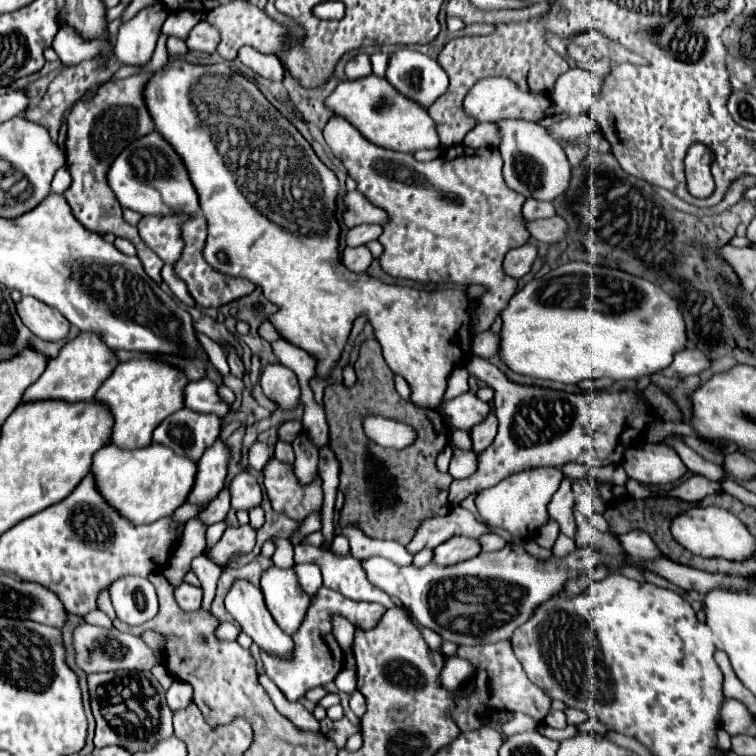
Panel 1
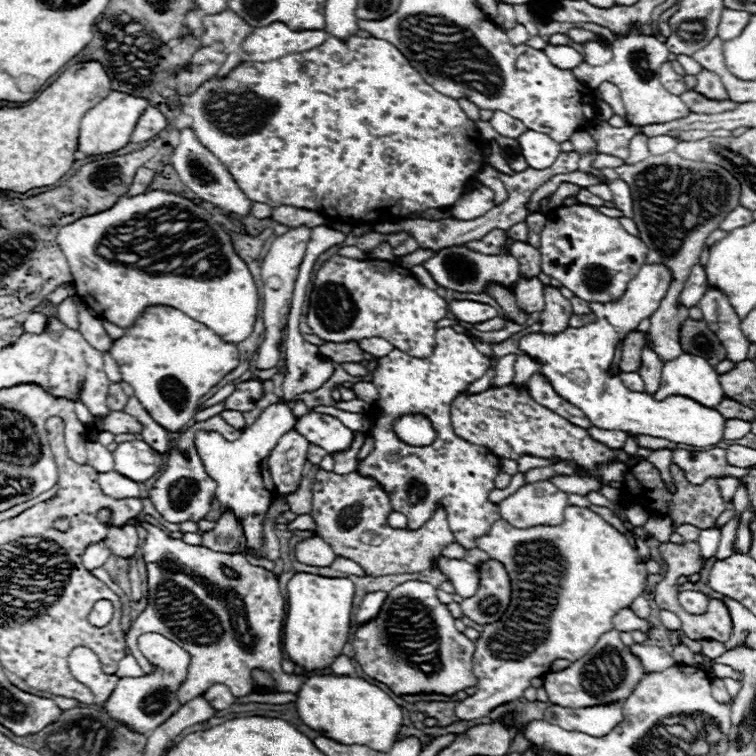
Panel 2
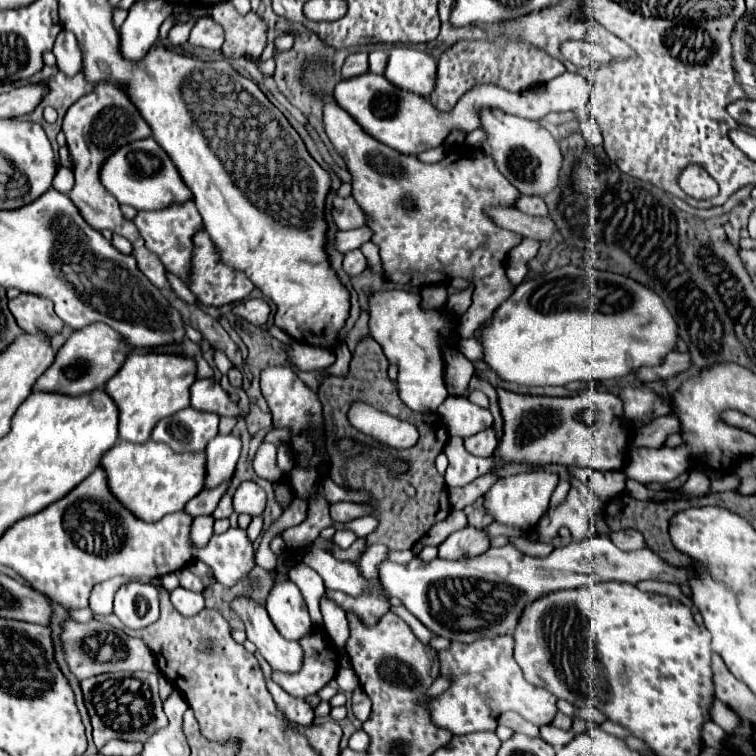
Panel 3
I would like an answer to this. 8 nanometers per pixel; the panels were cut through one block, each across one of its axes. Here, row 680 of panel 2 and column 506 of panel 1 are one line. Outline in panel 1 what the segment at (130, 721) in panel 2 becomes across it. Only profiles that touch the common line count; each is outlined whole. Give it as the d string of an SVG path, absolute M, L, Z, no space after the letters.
M498 120L500 128L500 144L498 152L504 160L504 180L510 188L520 192L526 198L536 200L554 200L554 196L560 196L566 192L566 184L570 182L570 162L562 150L562 144L546 134L548 130L540 126L538 122L526 122L526 120Z

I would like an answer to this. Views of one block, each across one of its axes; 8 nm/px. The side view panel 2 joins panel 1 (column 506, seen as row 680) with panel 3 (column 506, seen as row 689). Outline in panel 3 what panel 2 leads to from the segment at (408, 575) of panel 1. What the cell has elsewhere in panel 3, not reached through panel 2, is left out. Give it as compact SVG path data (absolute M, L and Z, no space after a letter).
M606 536L570 542L564 548L556 548L546 558L528 556L512 544L506 544L502 548L488 548L488 552L476 558L454 562L434 558L426 564L412 558L406 566L388 560L378 564L378 582L390 596L400 598L402 604L436 636L464 644L512 634L526 606L550 592L582 588L592 582L608 580L636 584L646 578L682 586L698 576L688 568L670 568L670 564L658 560L650 550L622 552L612 540L606 540Z

